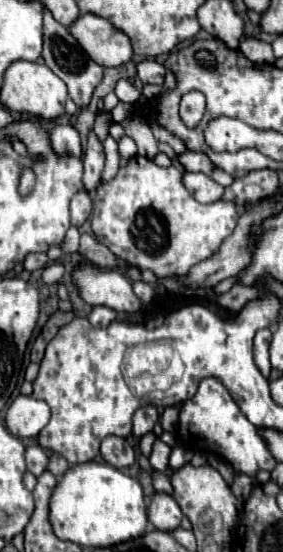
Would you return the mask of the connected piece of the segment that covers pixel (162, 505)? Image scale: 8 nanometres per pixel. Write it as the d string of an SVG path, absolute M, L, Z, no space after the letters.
M155 492L151 498L151 504L147 506L147 518L153 528L159 528L163 532L171 532L181 524L183 514L171 494Z

